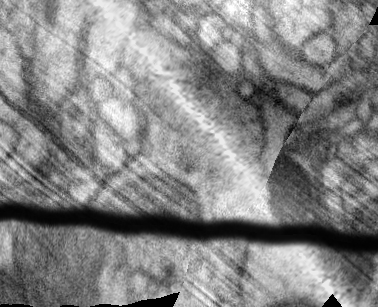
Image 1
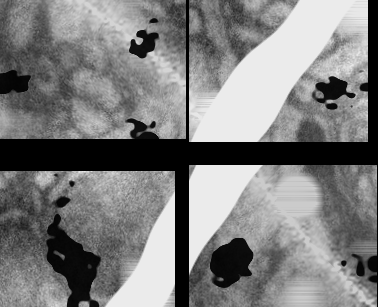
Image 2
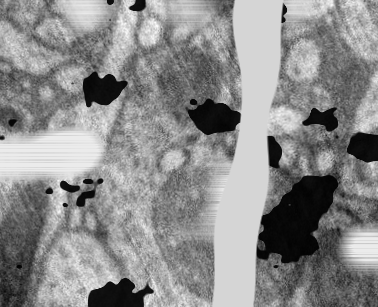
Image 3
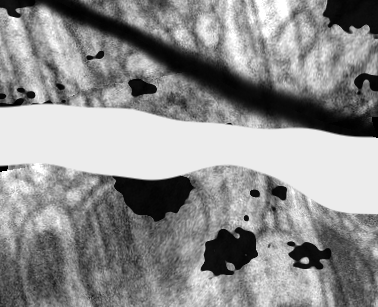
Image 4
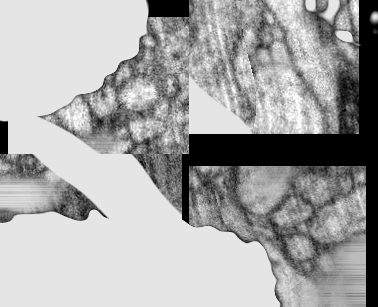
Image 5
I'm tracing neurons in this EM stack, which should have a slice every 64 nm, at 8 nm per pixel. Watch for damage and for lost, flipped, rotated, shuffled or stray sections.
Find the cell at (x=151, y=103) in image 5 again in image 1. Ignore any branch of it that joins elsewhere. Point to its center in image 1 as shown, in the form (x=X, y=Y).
(x=125, y=119)

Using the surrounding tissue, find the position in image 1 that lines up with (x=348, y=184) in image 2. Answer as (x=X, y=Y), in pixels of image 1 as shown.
(x=321, y=209)

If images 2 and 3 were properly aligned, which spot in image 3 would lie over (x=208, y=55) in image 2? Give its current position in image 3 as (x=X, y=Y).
(x=132, y=72)

